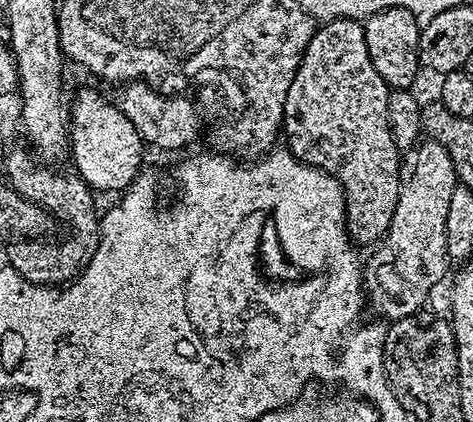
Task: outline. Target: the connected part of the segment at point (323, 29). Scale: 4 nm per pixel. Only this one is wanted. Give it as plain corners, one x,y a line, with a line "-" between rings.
338,17
334,21
323,22
317,28
294,75
294,83
290,83
290,91
286,91
282,126
283,136
288,136
286,148
298,160
323,169
328,176
338,179
344,189
344,218
348,224
348,236
356,243
376,243
383,238
392,222
400,194
402,153
396,148
388,126
389,92
388,84
378,71
374,71
374,63
370,63
363,24
351,17

